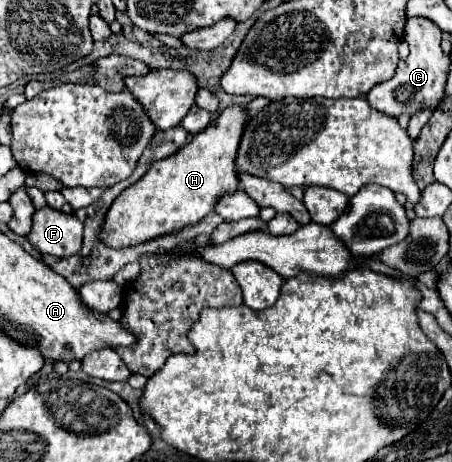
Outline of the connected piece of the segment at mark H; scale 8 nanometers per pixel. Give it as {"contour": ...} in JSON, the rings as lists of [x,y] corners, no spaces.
{"contour":[[[232,105],[224,109],[204,131],[196,133],[192,141],[176,151],[176,155],[152,163],[140,181],[124,189],[114,199],[112,207],[108,209],[108,217],[104,219],[104,231],[100,231],[104,243],[108,243],[112,249],[122,249],[156,239],[172,229],[198,223],[214,209],[222,195],[236,193],[238,177],[234,157],[238,153],[246,119],[248,115],[244,107]]]}

